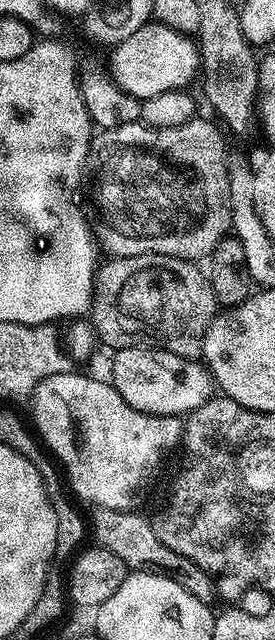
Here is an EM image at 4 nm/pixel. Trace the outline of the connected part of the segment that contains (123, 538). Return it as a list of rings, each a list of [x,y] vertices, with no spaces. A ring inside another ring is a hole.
[[[96,509],[92,518],[89,518],[89,530],[94,541],[101,548],[113,552],[117,560],[127,565],[128,571],[142,572],[145,574],[160,574],[185,588],[185,592],[197,596],[197,600],[211,604],[216,601],[217,591],[215,579],[209,577],[193,560],[173,552],[173,548],[165,548],[161,540],[157,540],[157,532],[150,521],[147,522],[139,512],[128,510],[101,510]]]

